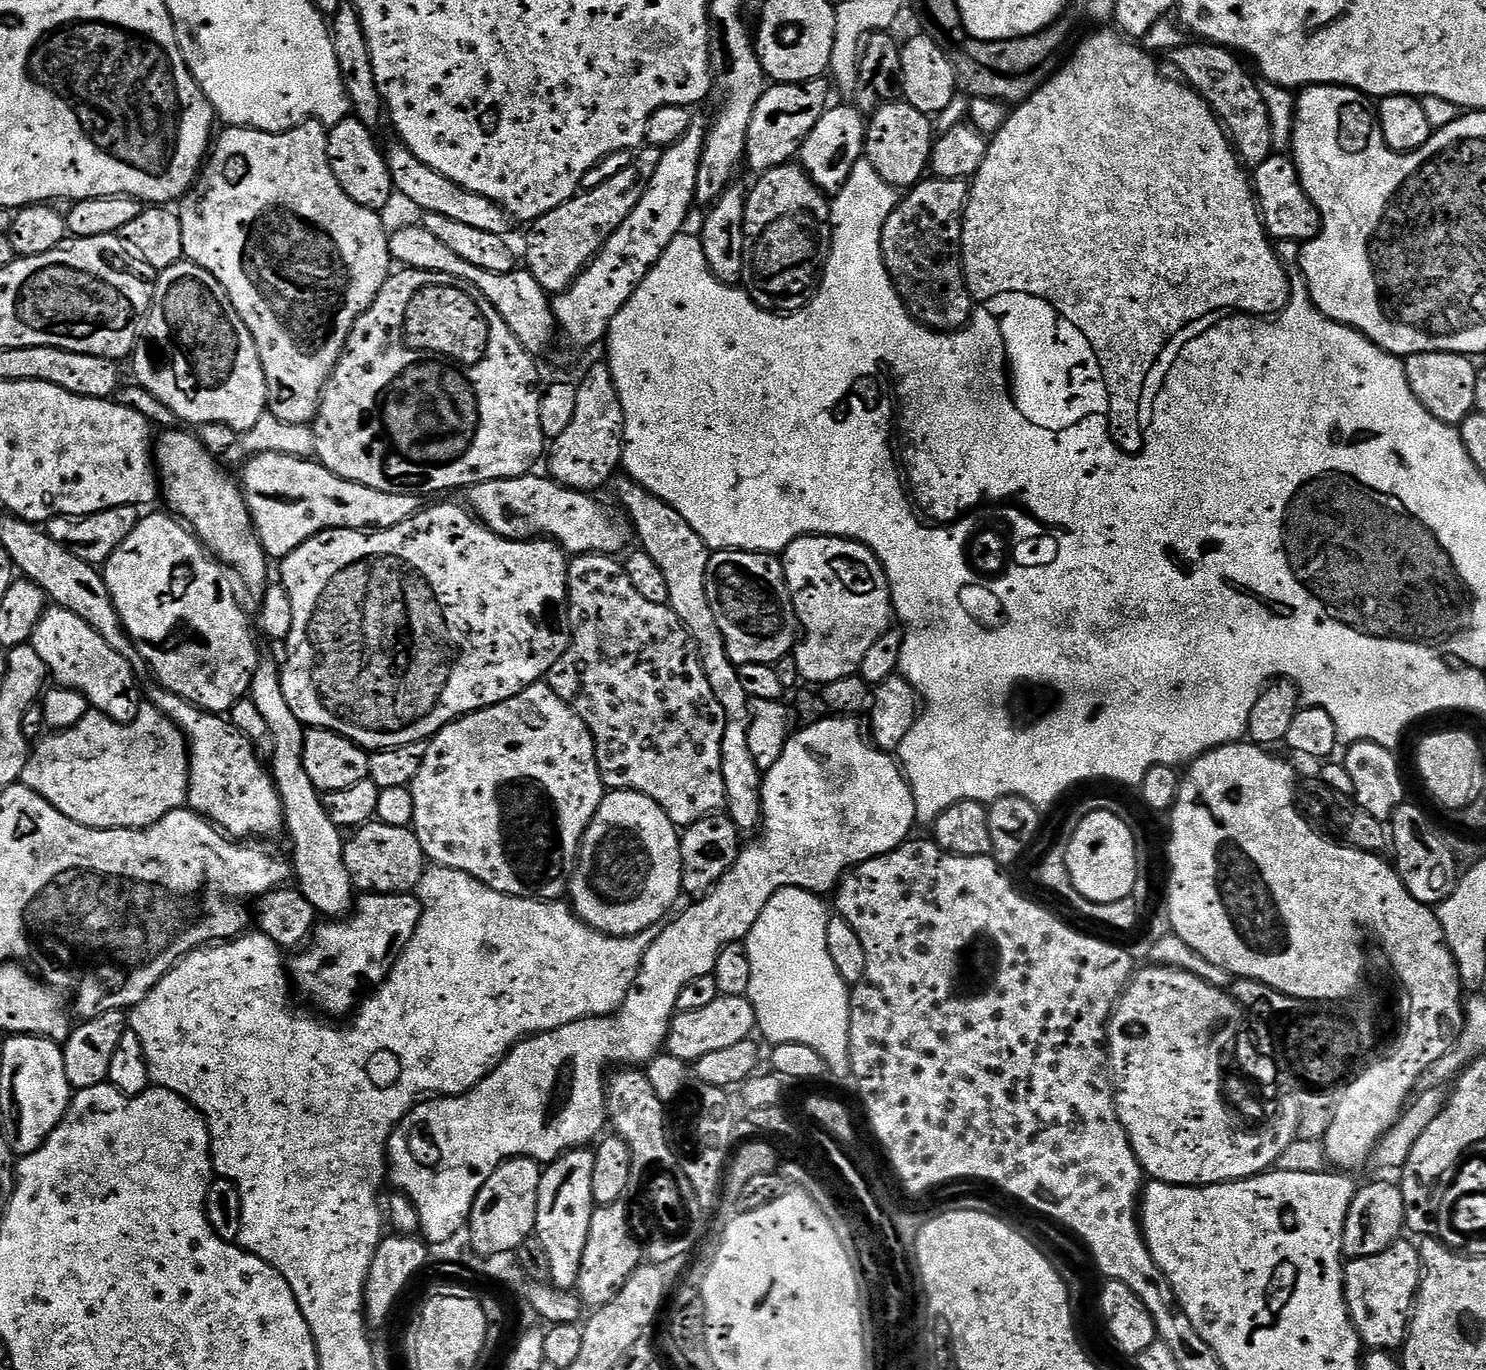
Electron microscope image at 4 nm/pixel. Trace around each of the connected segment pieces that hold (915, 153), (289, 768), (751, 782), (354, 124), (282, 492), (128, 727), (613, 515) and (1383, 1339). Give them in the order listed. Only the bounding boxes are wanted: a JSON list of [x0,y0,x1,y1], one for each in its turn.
[[864,102,934,190],[250,658,354,918],[610,474,764,833],[328,118,394,210],[242,454,422,558],[22,702,190,830],[467,475,630,557],[1344,1240,1422,1353]]

